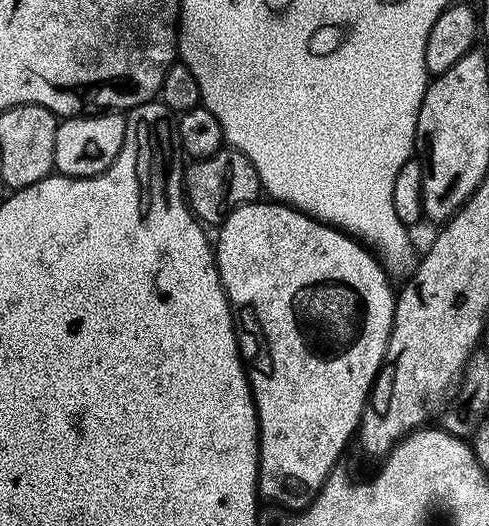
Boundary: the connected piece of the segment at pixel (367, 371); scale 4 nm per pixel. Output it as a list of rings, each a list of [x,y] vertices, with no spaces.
[[[253,202],[238,206],[233,212],[225,218],[223,224],[219,225],[217,236],[214,236],[214,251],[216,253],[216,265],[218,266],[218,274],[222,278],[222,286],[224,293],[228,299],[228,305],[232,308],[232,319],[236,325],[236,340],[240,343],[240,359],[244,361],[244,370],[248,373],[248,384],[252,387],[252,401],[256,403],[256,421],[260,423],[260,483],[258,492],[261,497],[264,496],[272,504],[277,504],[280,508],[288,508],[284,510],[299,510],[308,506],[309,500],[319,492],[320,487],[328,481],[328,476],[337,467],[336,464],[340,460],[340,455],[344,452],[344,447],[348,444],[348,439],[352,440],[357,435],[357,429],[360,427],[360,416],[363,414],[363,408],[368,400],[369,392],[376,380],[376,376],[380,372],[381,364],[386,354],[387,340],[390,338],[392,319],[395,316],[395,306],[397,293],[388,285],[388,276],[385,265],[361,241],[353,238],[349,233],[333,228],[330,224],[325,224],[319,220],[312,219],[304,212],[300,212],[297,208],[279,202],[267,202],[268,204],[260,204],[261,202]]]

